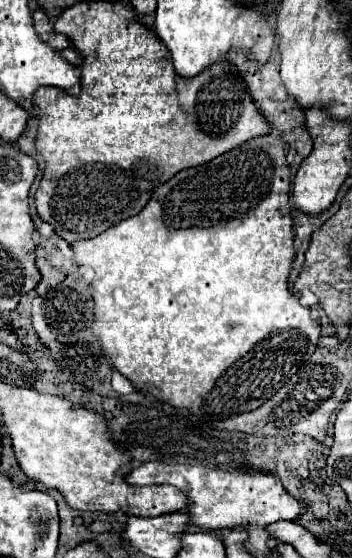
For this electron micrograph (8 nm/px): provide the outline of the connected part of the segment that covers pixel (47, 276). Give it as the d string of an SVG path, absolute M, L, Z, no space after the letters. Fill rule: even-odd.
M38 257L38 259L36 259L36 265L38 265L40 273L42 273L42 281L40 281L40 285L36 287L38 295L44 295L46 291L50 291L52 287L56 287L58 283L62 283L62 281L66 279L66 273L58 271L56 267L52 267L44 257Z

